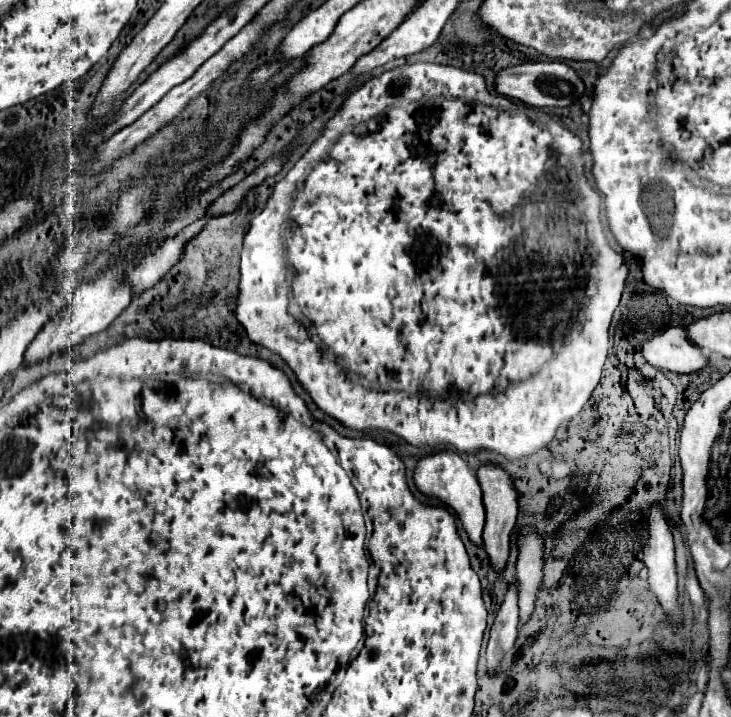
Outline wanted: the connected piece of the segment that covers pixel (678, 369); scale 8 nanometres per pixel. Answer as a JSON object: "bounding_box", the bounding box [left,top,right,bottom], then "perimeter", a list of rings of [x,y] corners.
{"bounding_box":[643,326,709,374],"perimeter":[[[671,326],[647,340],[643,344],[643,356],[651,366],[675,374],[701,372],[709,364],[709,358],[689,340],[683,326]]]}

